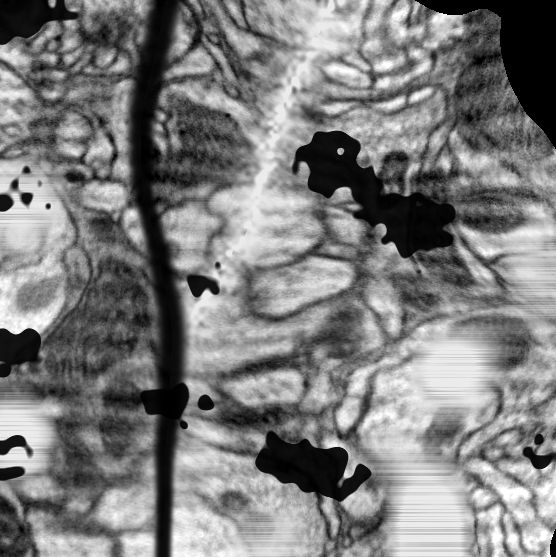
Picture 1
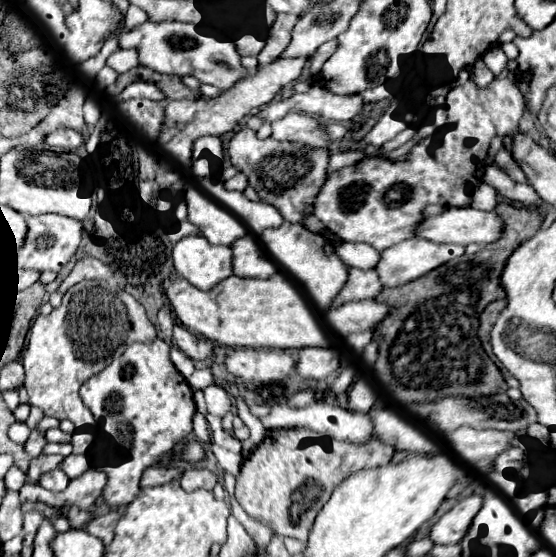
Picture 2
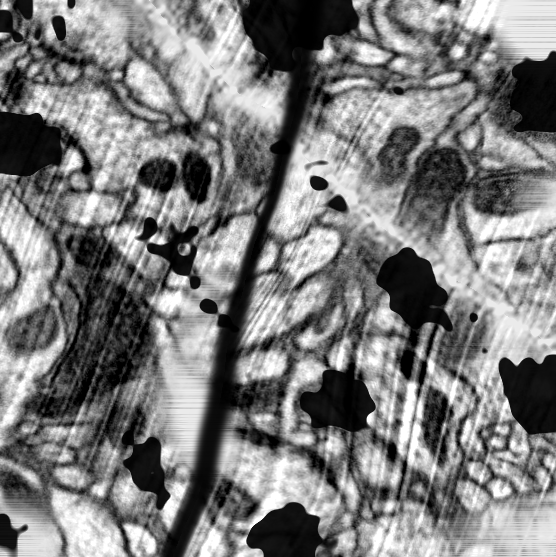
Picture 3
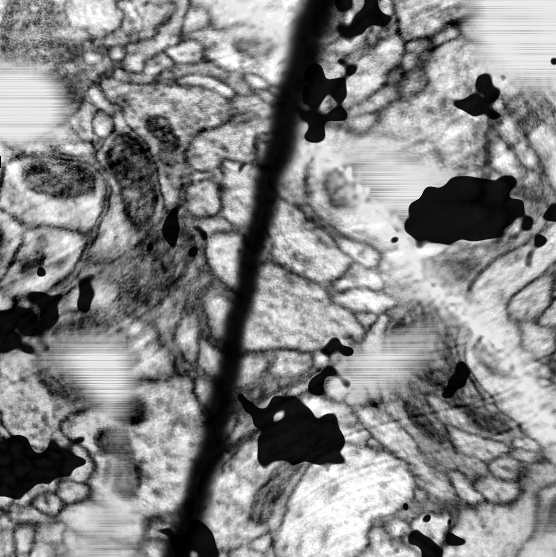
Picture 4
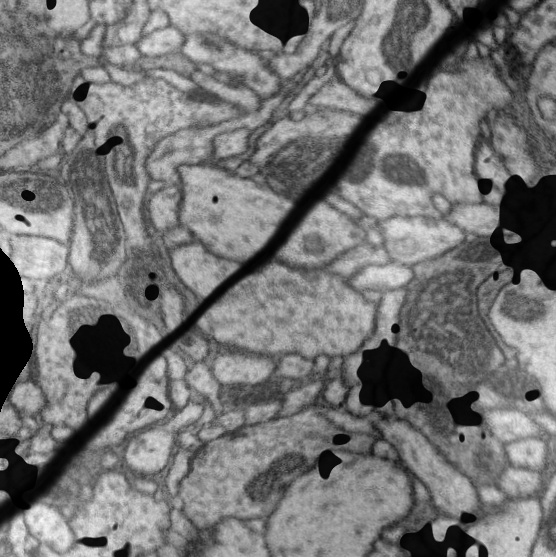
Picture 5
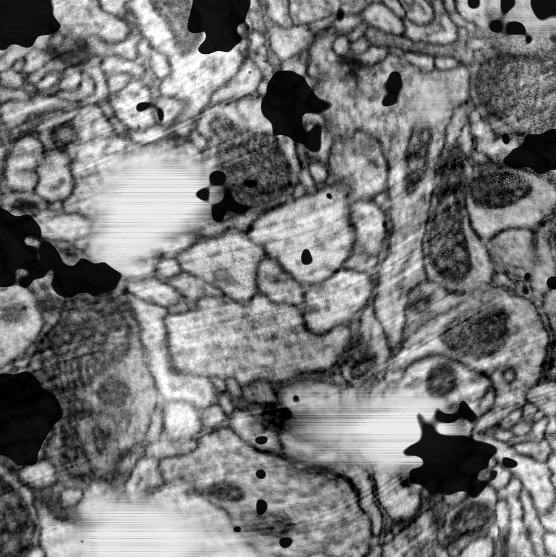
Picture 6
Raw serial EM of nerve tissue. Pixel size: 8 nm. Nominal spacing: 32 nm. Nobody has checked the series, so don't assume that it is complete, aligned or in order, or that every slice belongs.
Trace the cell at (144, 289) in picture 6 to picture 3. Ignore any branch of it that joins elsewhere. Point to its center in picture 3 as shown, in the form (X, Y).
(170, 304)

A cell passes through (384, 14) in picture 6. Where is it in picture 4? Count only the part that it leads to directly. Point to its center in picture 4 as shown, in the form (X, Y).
(191, 51)

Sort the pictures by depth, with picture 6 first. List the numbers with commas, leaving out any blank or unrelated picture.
6, 1, 5, 3, 4, 2

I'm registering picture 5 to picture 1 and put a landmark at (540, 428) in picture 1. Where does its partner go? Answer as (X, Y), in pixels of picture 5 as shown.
(39, 420)

